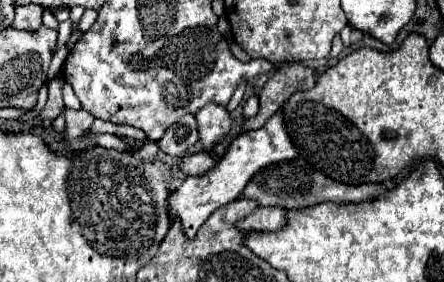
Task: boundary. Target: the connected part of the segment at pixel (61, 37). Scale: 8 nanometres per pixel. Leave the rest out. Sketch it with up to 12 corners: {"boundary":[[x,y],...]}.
{"boundary":[[71,21],[59,23],[57,49],[63,48],[71,36]]}

